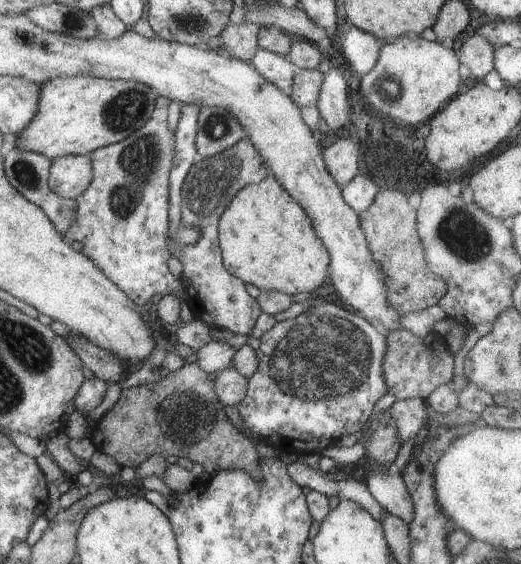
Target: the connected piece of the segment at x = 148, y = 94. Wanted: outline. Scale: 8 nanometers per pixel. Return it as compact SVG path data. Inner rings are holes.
M63 76L40 85L38 112L30 124L16 137L16 148L43 154L46 158L68 155L89 155L97 148L120 142L142 128L152 117L158 94L149 86L124 79L90 78L90 76Z

